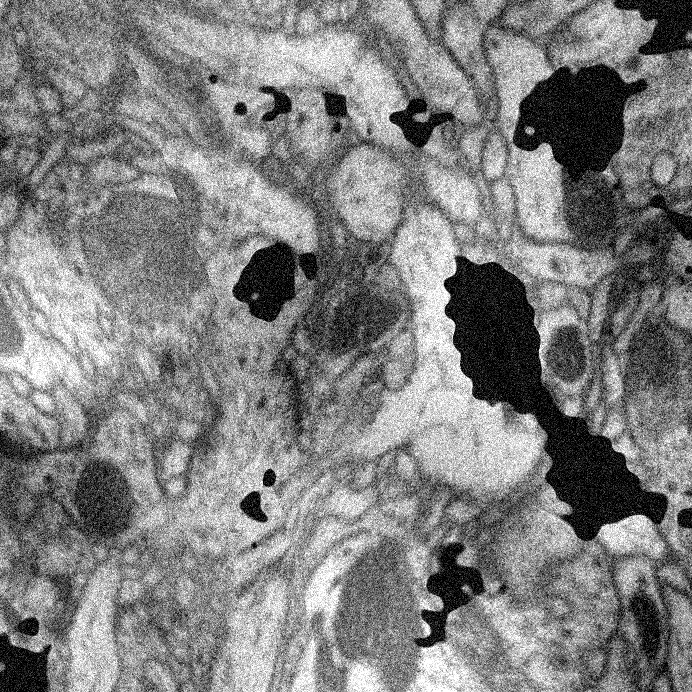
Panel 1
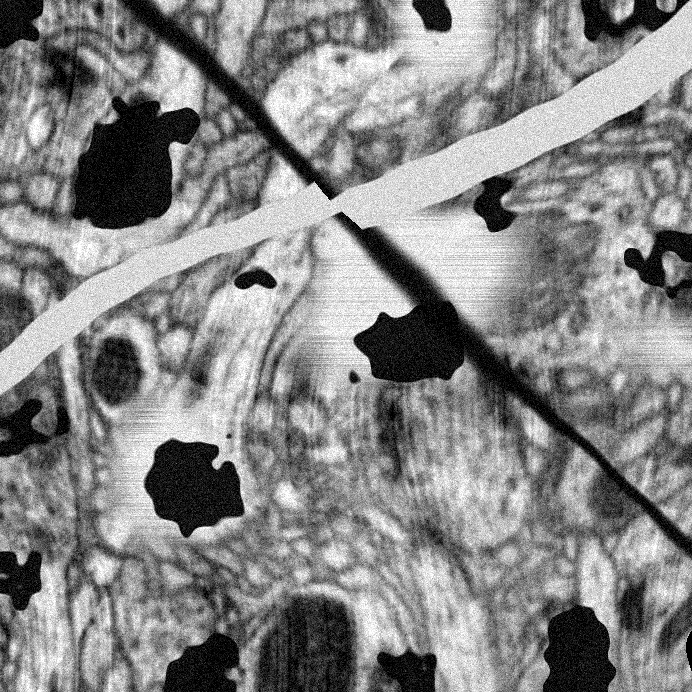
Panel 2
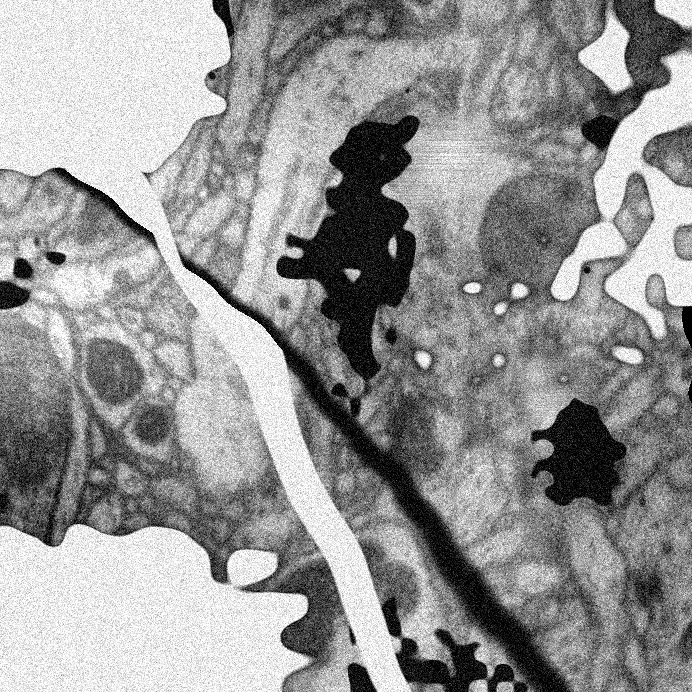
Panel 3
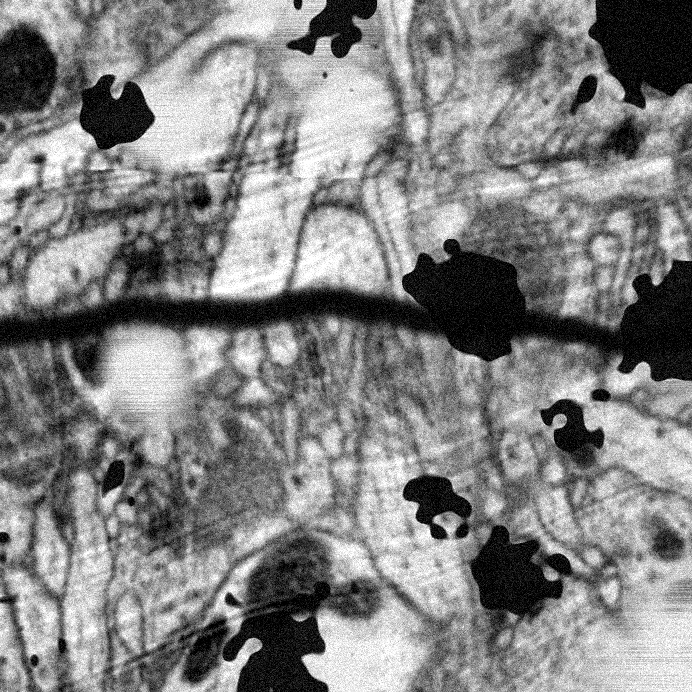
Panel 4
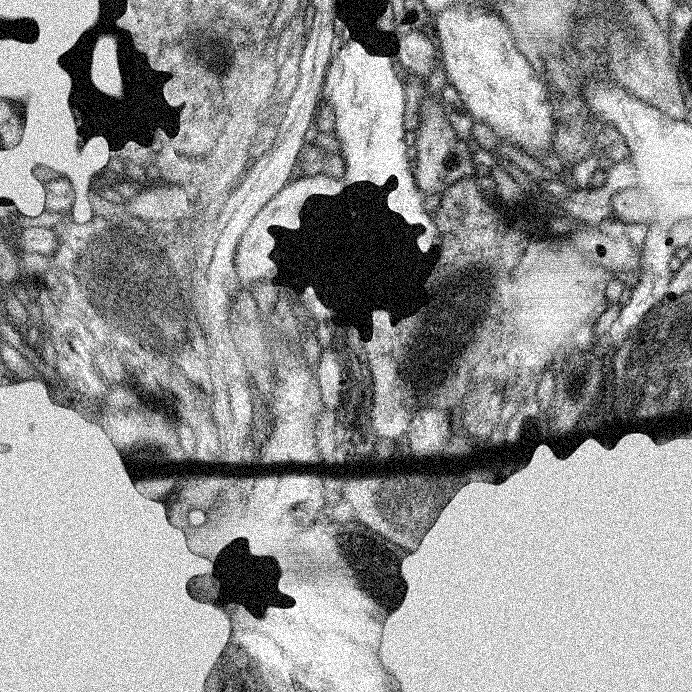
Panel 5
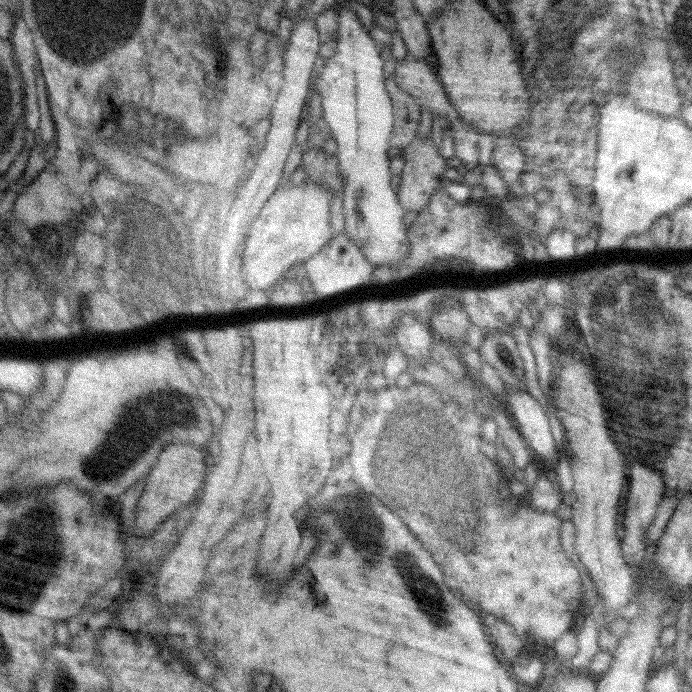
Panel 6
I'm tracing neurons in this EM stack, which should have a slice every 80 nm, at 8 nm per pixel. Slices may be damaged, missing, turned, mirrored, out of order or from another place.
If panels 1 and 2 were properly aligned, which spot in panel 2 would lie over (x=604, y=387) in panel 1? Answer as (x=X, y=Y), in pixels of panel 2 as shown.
(x=76, y=399)

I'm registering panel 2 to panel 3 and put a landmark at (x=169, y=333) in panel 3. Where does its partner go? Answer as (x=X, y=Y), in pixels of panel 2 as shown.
(x=188, y=319)

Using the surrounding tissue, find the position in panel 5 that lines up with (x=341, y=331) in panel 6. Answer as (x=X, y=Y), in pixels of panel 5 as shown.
(x=360, y=429)

